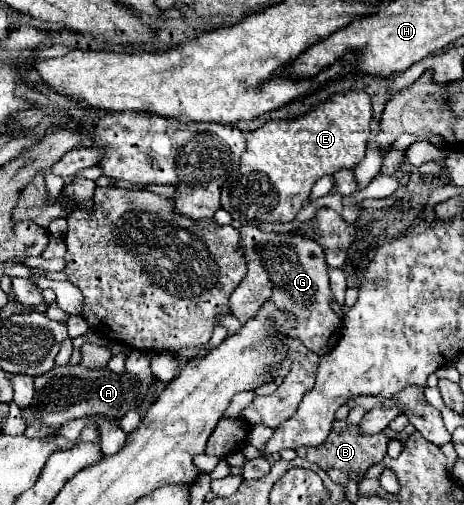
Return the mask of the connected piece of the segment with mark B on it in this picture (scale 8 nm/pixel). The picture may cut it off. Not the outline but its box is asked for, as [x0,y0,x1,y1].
[296,425,390,487]

